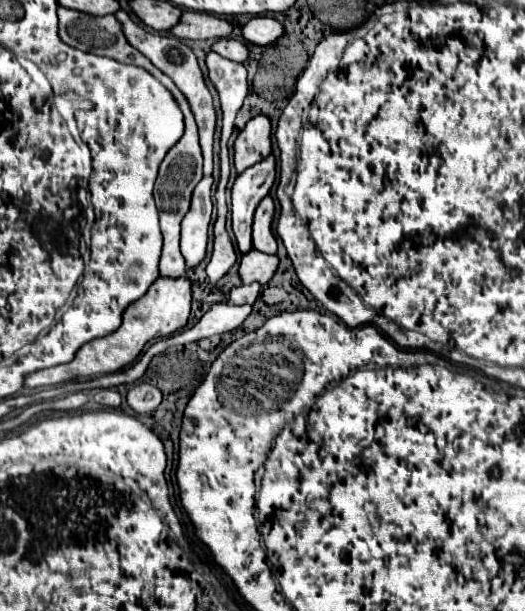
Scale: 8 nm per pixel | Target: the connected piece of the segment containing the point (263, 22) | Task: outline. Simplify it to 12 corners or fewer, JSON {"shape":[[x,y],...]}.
{"shape":[[255,16],[243,26],[243,38],[267,46],[285,34],[281,22]]}

